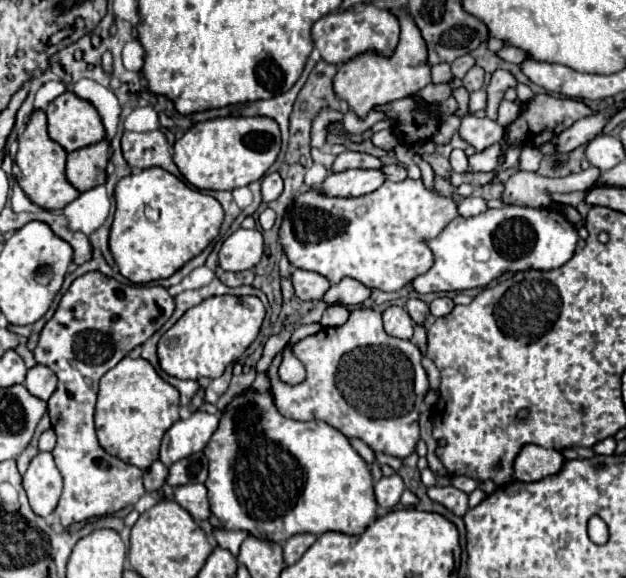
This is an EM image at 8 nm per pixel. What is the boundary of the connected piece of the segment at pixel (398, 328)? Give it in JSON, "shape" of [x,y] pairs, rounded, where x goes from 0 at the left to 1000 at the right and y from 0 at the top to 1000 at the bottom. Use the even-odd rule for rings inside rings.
{"shape":[[[637,529],[618,533],[612,540],[612,564],[615,564],[618,578],[625,578],[631,585],[653,588],[660,581],[660,554],[647,533],[637,533]]]}

